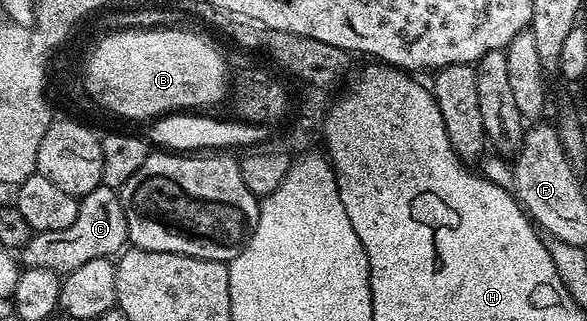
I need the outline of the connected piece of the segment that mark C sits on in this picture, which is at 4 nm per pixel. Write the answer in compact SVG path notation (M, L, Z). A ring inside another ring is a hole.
M100 184L79 198L77 220L73 220L69 228L32 233L29 244L25 244L21 251L21 262L26 268L46 268L54 274L66 276L89 260L118 255L128 242L127 217L118 193L112 187Z

